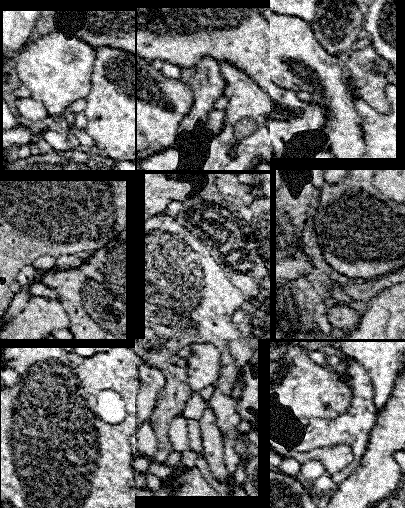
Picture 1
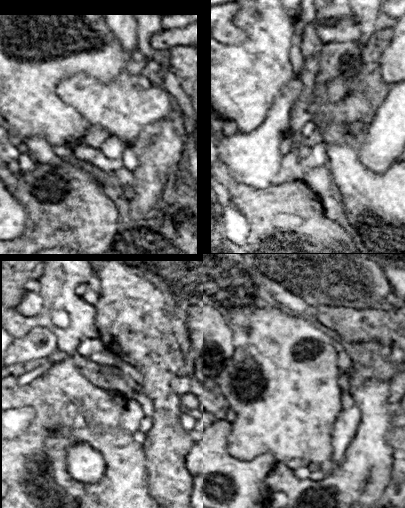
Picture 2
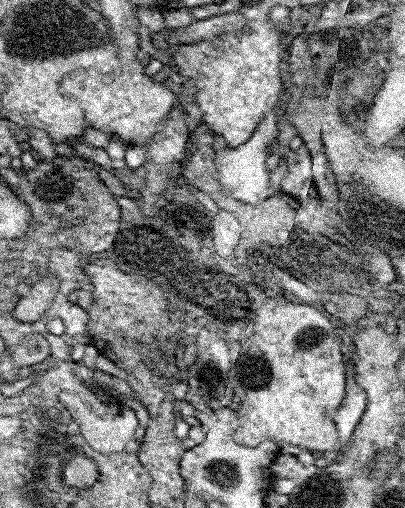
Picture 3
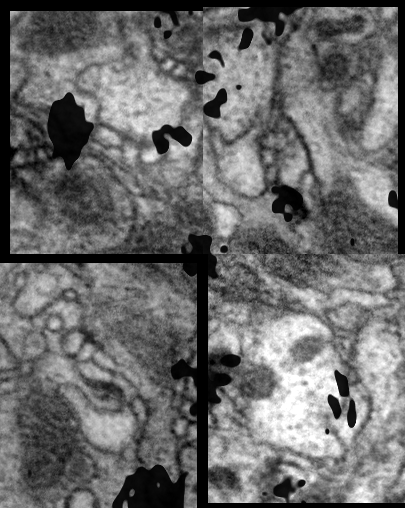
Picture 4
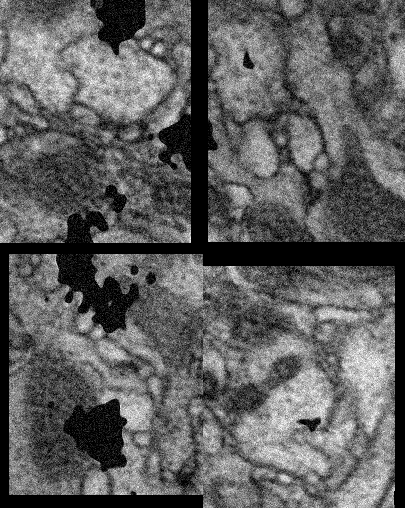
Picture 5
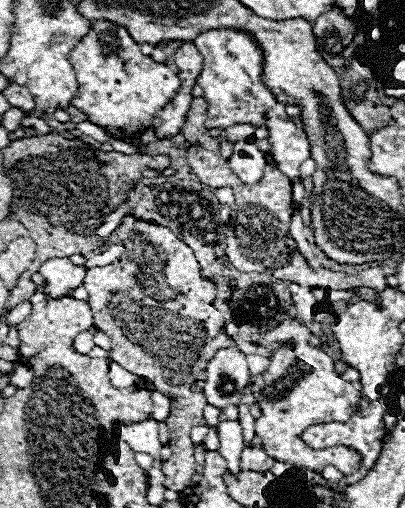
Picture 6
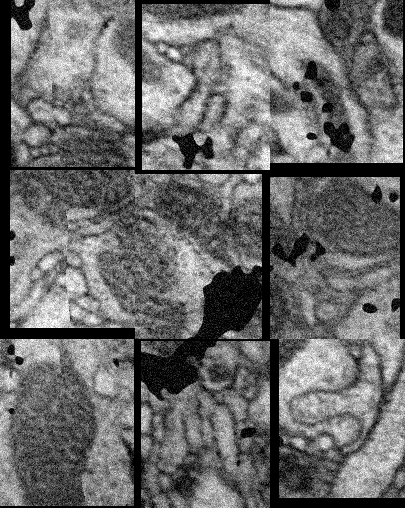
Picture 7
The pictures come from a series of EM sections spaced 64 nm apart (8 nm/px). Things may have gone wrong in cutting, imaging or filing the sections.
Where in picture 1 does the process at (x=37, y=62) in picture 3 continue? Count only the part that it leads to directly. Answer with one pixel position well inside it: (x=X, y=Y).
(x=58, y=68)

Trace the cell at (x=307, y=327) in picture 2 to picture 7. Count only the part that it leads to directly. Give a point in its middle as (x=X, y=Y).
(x=300, y=359)

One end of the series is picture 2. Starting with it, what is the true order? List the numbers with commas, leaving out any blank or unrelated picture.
2, 3, 4, 5, 6, 7, 1

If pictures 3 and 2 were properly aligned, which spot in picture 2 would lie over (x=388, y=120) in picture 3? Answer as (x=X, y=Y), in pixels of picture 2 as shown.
(x=392, y=132)

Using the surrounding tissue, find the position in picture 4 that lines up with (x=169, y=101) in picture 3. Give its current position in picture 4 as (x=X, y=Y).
(x=183, y=99)

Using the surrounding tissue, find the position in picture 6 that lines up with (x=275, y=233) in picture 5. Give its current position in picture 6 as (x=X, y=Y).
(x=259, y=238)

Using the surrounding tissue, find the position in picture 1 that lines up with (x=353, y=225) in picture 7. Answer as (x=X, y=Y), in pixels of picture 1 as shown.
(x=366, y=231)

